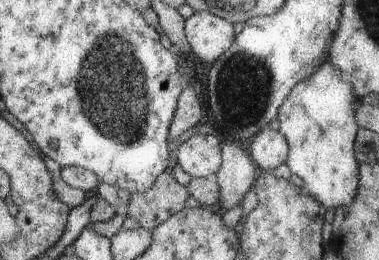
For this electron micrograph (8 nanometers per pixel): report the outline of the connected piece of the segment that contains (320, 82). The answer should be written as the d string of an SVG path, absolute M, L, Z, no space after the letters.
M326 60L311 76L292 86L288 97L279 107L277 119L279 132L286 138L289 154L286 163L292 173L303 179L304 189L314 196L325 209L348 205L356 195L359 186L359 163L356 161L354 144L357 131L361 128L355 118L358 102L352 84L342 76L341 71Z

